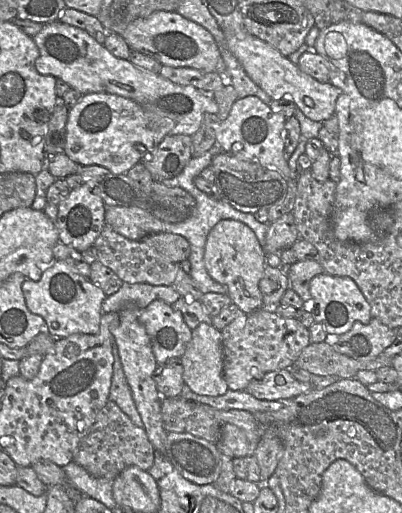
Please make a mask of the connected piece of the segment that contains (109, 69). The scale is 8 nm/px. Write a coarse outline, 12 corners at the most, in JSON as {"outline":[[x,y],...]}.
{"outline":[[55,21],[33,36],[41,75],[109,93],[195,134],[212,96],[117,58]]}

